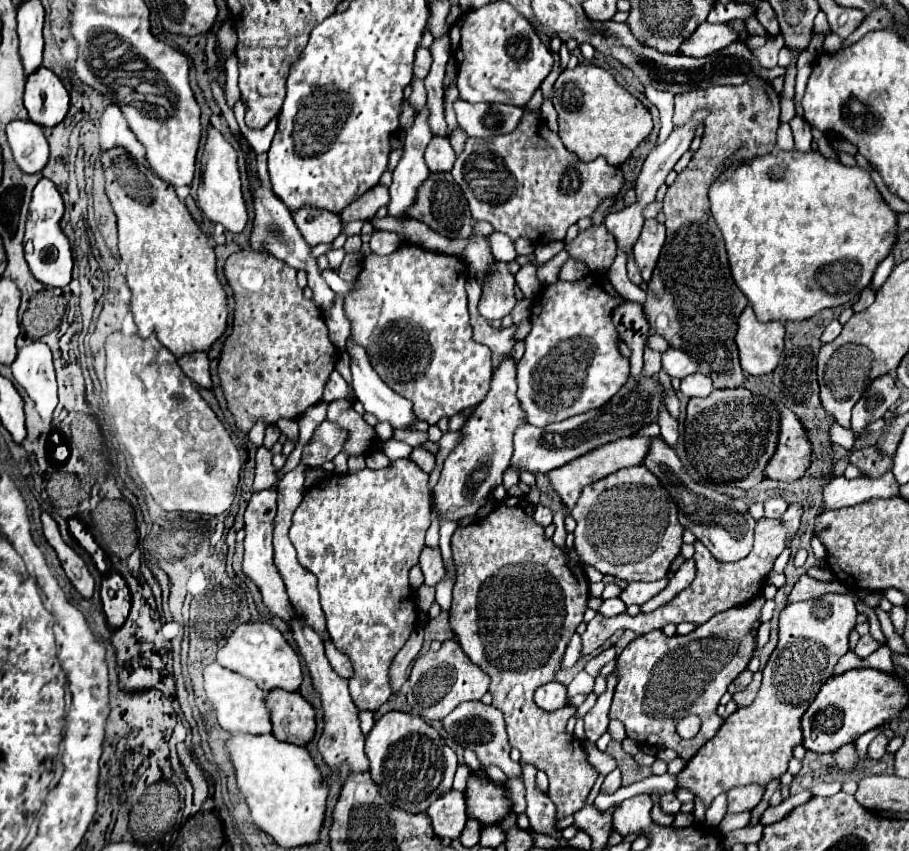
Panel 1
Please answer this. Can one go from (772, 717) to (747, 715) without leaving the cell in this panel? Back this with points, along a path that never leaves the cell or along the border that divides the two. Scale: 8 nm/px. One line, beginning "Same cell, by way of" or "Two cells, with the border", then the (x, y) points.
Same cell, by way of (761, 705)

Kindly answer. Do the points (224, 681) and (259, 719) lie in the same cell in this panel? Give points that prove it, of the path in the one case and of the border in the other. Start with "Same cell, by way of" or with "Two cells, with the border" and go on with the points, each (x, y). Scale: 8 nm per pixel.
Same cell, by way of (241, 699)

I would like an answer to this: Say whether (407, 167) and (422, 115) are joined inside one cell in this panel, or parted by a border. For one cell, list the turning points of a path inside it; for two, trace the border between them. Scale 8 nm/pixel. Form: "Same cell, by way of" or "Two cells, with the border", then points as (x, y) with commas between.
Same cell, by way of (410, 155)

